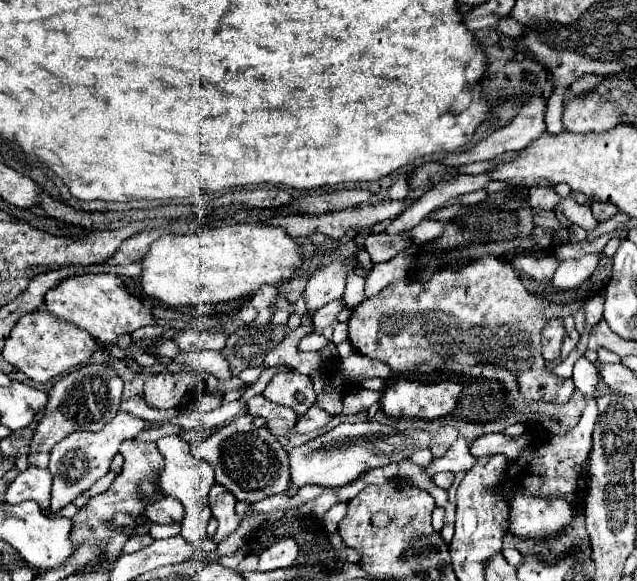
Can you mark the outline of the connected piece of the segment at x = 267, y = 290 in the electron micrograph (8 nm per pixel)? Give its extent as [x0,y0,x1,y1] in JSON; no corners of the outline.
[252,285,278,311]

